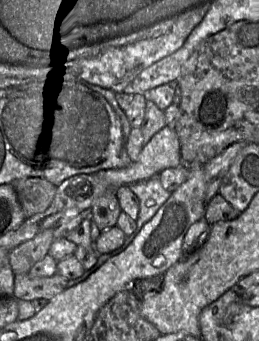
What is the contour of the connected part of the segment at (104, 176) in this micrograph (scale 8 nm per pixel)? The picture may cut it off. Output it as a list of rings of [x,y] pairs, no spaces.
[[[166,125],[143,146],[136,161],[122,169],[103,170],[96,174],[106,184],[117,188],[158,176],[162,170],[182,164],[177,134],[173,126]]]

